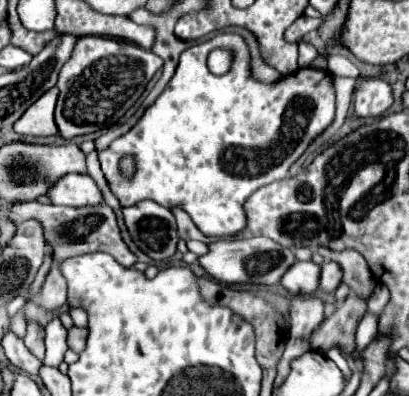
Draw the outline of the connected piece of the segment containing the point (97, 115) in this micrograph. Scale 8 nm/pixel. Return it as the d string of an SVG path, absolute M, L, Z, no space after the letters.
M112 36L80 38L56 84L60 90L54 114L58 134L70 140L74 136L112 126L142 96L146 84L152 80L156 70L162 68L162 64L162 58L158 58L154 52L130 44L128 40L116 40Z

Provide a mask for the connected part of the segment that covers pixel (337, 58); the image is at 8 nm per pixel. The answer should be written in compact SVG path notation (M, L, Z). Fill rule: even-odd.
M330 54L330 56L328 56L328 64L330 64L330 72L332 72L334 76L350 76L350 78L360 76L360 70L358 70L346 56Z

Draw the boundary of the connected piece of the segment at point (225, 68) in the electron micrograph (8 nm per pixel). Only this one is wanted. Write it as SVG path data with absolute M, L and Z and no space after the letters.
M212 50L208 56L207 65L213 74L217 76L221 76L226 74L229 71L229 65L224 65L224 56L222 54L228 54L230 56L230 52L226 52L226 50Z

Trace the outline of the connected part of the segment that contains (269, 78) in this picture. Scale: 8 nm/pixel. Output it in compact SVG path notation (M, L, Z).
M243 27L235 28L235 31L244 38L249 47L252 76L256 80L264 80L264 82L276 82L276 80L282 80L282 78L280 78L280 72L276 72L274 68L270 68L268 64L262 62L259 44L254 34Z

